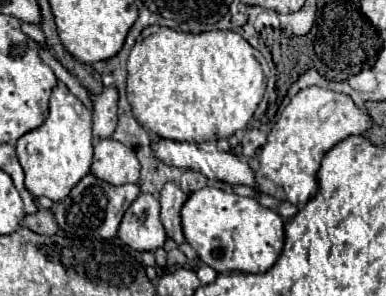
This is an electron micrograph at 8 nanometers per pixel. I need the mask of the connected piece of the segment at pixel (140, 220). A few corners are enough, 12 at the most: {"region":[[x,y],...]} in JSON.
{"region":[[140,194],[126,210],[118,238],[154,252],[166,242],[156,196]]}

